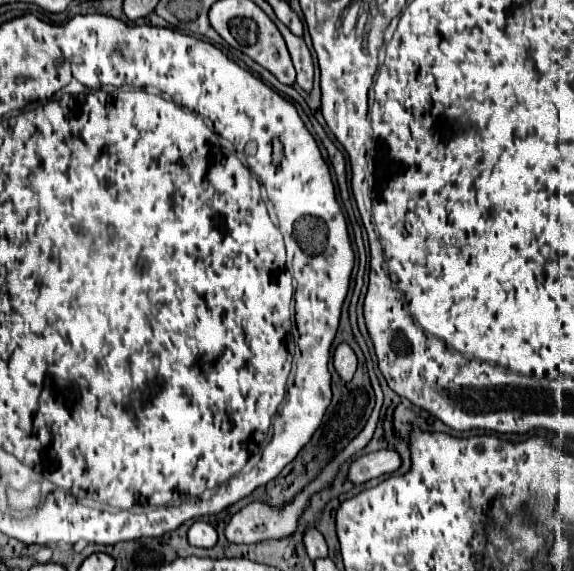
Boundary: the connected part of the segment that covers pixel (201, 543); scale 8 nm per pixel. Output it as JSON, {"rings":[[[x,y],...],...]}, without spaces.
{"rings":[[[195,521],[195,523],[191,525],[189,533],[187,533],[187,539],[189,539],[189,543],[195,545],[195,547],[205,547],[205,549],[209,549],[209,547],[213,547],[213,545],[217,543],[217,531],[215,531],[215,527],[213,527],[211,523],[207,523],[207,521]]]}

